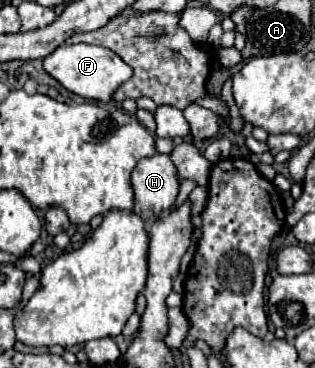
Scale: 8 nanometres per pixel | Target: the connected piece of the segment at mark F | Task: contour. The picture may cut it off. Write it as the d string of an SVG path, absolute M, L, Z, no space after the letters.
M86 43L60 45L54 53L50 53L44 59L44 71L52 75L68 91L96 101L110 101L114 89L118 89L124 81L132 77L132 69L116 53L112 53L106 47L86 45Z

